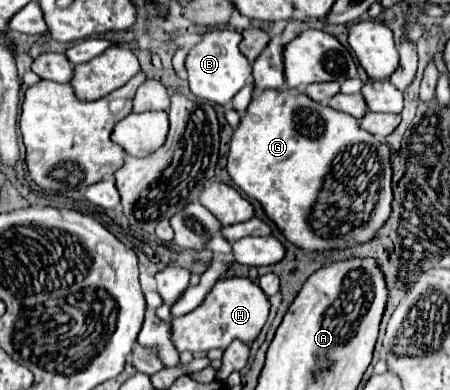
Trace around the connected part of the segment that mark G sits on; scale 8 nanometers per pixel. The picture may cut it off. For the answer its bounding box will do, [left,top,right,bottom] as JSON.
[227,89,391,251]

